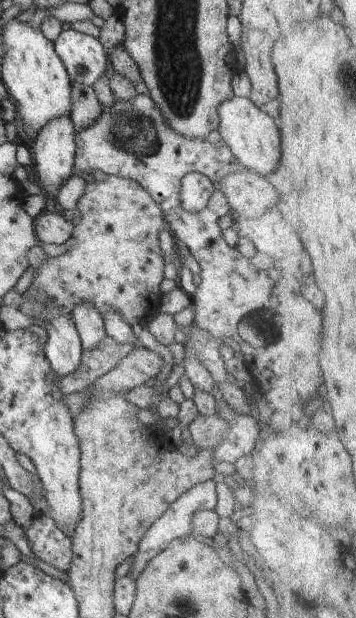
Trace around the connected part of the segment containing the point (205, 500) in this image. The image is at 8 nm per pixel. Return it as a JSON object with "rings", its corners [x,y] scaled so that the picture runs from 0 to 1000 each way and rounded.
{"rings":[[[581,777],[570,782],[551,783],[531,790],[531,796],[514,798],[475,822],[419,853],[419,858],[399,867],[388,880],[385,893],[376,896],[374,911],[368,913],[365,929],[385,937],[413,909],[458,893],[463,887],[497,871],[514,871],[537,864],[537,837],[548,828],[598,827],[610,816],[610,799],[604,796],[607,777]]]}

